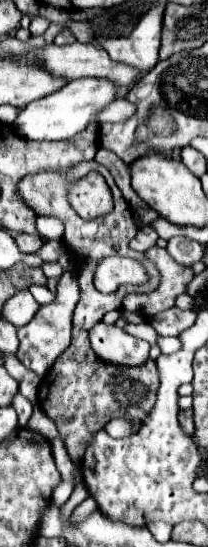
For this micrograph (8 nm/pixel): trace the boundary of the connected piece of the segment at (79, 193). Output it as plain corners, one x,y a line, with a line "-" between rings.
97,173
77,181
69,191
69,201
77,214
85,220
101,217
113,209
111,191
105,179

